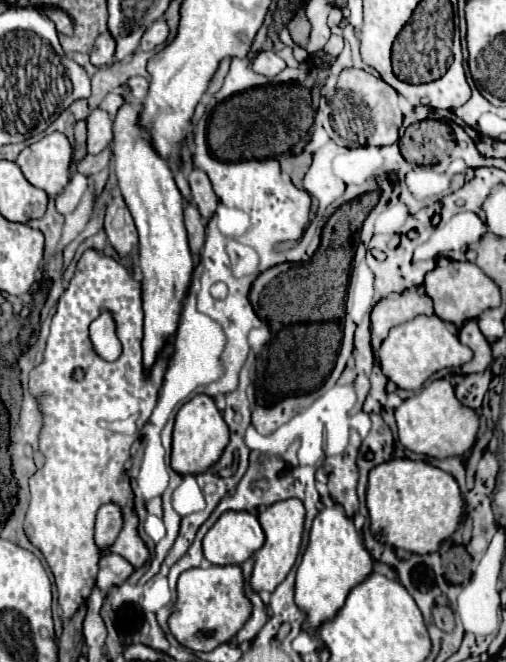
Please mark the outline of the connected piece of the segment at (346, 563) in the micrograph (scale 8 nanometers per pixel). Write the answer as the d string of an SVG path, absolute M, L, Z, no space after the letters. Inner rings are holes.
M334 504L332 508L324 508L318 512L318 516L314 518L314 524L312 524L312 530L310 530L310 542L308 542L308 548L302 556L302 562L296 570L296 592L294 592L294 602L296 606L306 614L306 628L316 632L324 622L332 620L338 610L344 606L344 600L348 596L348 592L358 586L364 578L370 576L372 572L372 566L374 566L374 558L370 556L370 552L366 550L364 542L362 542L362 536L356 532L354 524L350 518L346 518L344 514L344 508L340 504Z

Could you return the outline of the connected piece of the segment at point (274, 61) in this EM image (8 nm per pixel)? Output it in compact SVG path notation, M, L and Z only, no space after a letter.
M260 52L256 56L256 60L252 62L252 68L256 74L262 74L266 78L274 78L286 68L286 62L282 58L278 58L274 52Z

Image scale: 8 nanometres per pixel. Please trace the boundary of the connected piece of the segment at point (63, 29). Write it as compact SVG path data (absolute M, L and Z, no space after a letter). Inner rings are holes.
M43 7L39 8L39 11L54 22L58 34L66 34L66 36L72 34L70 18L64 11L55 7Z

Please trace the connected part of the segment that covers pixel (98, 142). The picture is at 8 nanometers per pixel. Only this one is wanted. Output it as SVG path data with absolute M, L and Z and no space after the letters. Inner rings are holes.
M94 110L88 116L88 152L90 154L98 154L112 144L114 140L112 126L114 126L114 120L104 110Z

